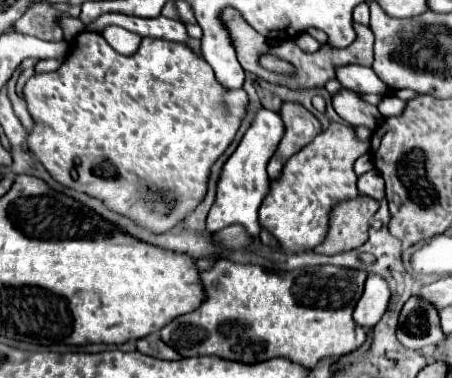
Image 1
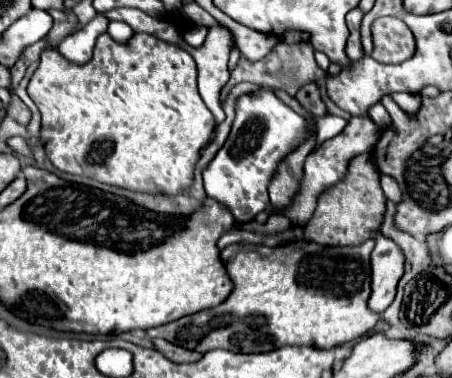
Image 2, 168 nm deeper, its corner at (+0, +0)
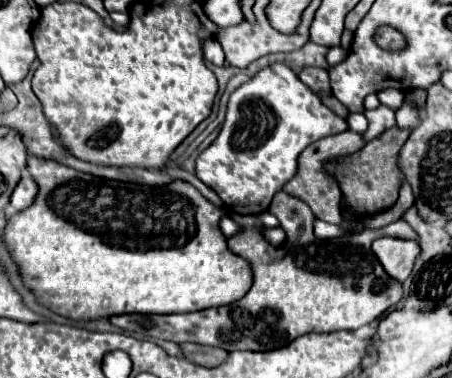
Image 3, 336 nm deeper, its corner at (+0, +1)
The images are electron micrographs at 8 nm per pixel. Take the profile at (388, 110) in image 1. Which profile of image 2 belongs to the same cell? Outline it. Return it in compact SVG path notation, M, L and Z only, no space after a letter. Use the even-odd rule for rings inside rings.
M381 102L375 104L375 106L369 110L369 114L371 114L371 118L375 118L377 126L381 126L381 128L387 128L387 126L389 126L389 114L387 114L387 110L385 110L385 106L383 106Z

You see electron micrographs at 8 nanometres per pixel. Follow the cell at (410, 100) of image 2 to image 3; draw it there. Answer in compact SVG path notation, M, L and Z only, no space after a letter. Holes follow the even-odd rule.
M403 103L401 109L397 109L397 127L401 129L413 129L419 125L419 109L411 103Z

